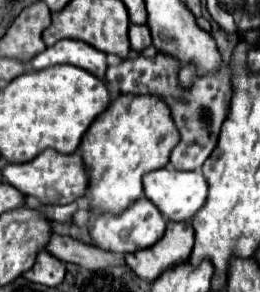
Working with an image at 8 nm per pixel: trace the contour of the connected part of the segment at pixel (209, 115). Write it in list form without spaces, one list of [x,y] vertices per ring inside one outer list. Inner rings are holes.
[[[137,54],[135,58],[125,58],[117,66],[109,66],[107,80],[117,82],[121,92],[131,92],[131,94],[147,92],[161,96],[171,106],[173,120],[181,132],[181,140],[171,152],[171,166],[175,170],[199,170],[213,152],[213,148],[217,146],[221,122],[225,120],[227,114],[227,106],[231,98],[229,64],[221,64],[221,68],[213,74],[195,78],[189,90],[183,90],[177,82],[179,68],[181,64],[175,58],[167,58],[165,54],[157,54],[155,58],[143,58],[141,54]]]

